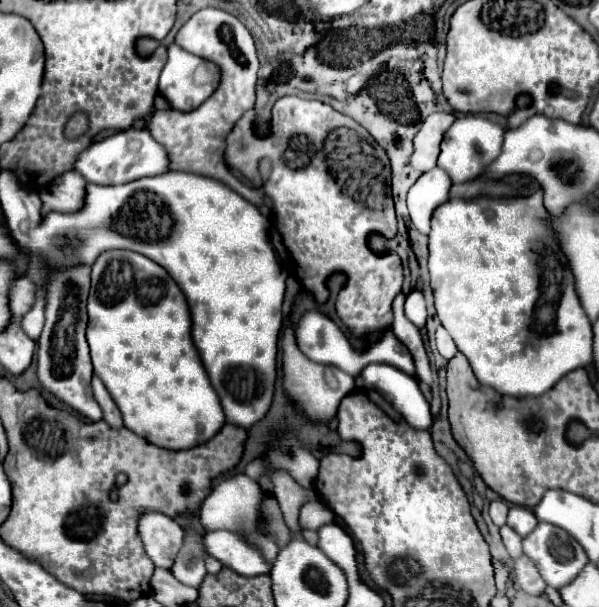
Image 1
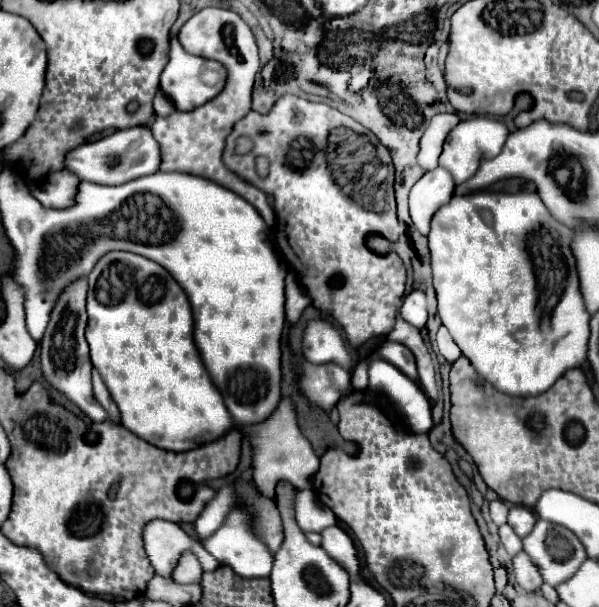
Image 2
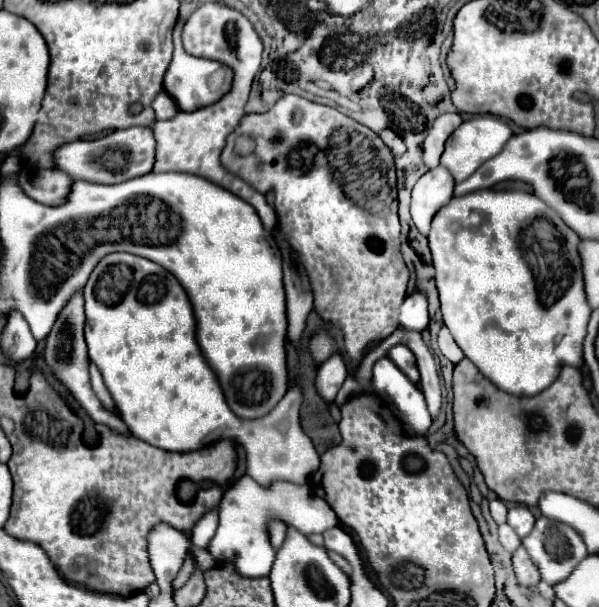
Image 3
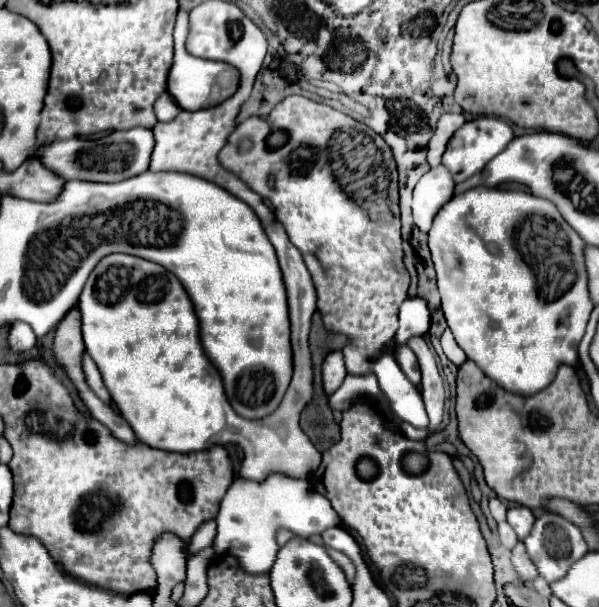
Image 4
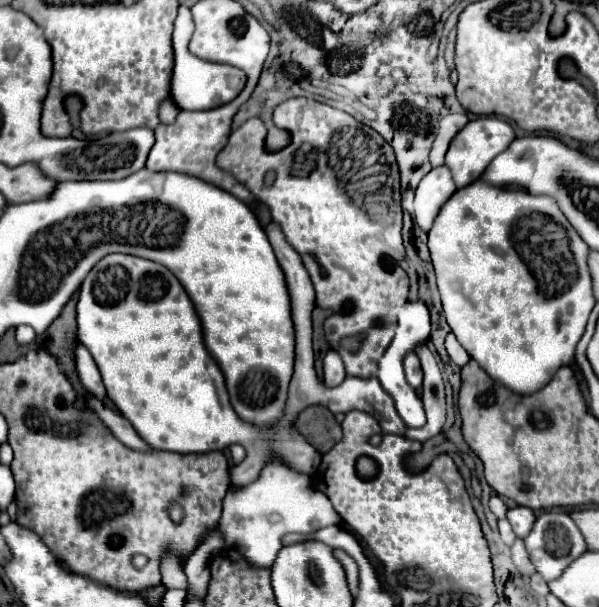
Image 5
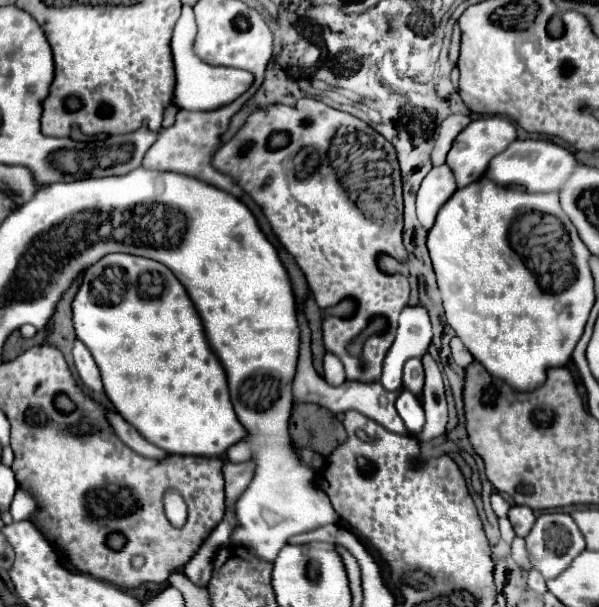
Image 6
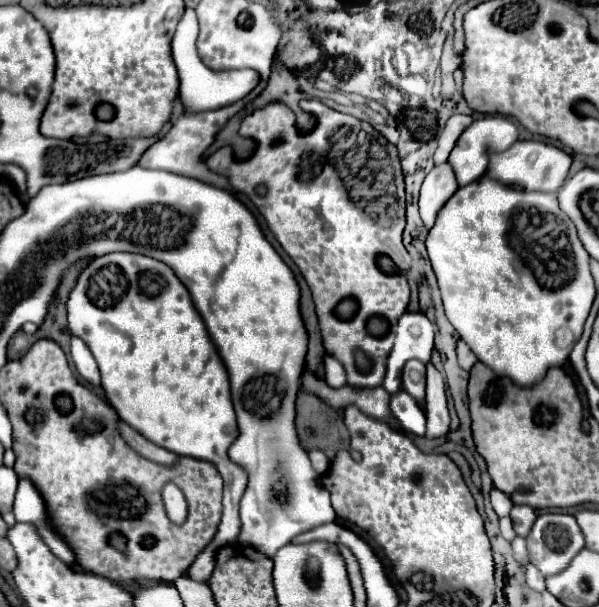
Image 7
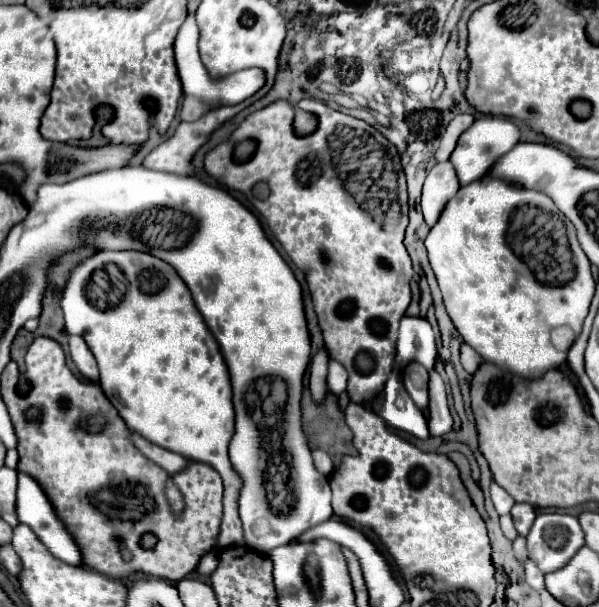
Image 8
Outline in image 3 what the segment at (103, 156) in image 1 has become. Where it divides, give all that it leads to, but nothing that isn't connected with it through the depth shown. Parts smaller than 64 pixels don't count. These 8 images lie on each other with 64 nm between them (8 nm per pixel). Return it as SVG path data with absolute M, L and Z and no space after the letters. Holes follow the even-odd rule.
M150 128L116 130L98 140L76 140L64 144L56 152L56 168L64 170L74 180L88 180L96 184L120 184L136 176L152 172L156 162L156 140Z

